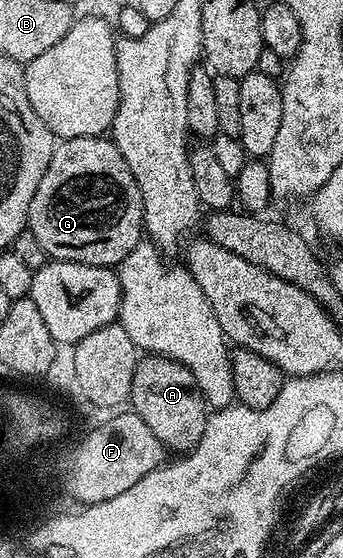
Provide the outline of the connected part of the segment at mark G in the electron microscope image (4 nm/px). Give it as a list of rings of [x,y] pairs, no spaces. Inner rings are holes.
[[[107,137],[66,138],[57,141],[54,156],[38,183],[38,192],[30,200],[30,216],[27,229],[38,236],[38,244],[47,252],[49,259],[61,262],[81,262],[91,266],[119,267],[120,262],[134,252],[144,234],[144,209],[142,192],[134,180],[122,152]]]

